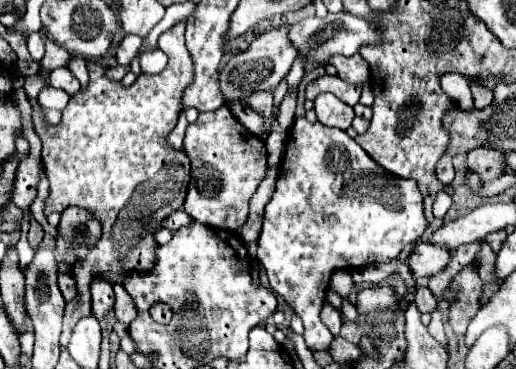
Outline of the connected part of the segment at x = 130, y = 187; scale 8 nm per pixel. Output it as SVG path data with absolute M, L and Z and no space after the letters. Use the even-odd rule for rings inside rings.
M185 20L179 22L179 24L175 24L169 32L165 32L165 34L159 36L159 48L169 56L169 64L167 64L167 68L165 68L161 74L155 74L155 76L141 74L141 76L133 82L133 86L123 88L121 82L111 82L111 80L107 80L107 78L103 76L103 68L101 68L99 64L89 64L89 86L87 86L85 92L77 92L75 96L71 96L67 108L63 110L63 120L61 120L57 126L35 124L35 130L37 130L37 134L41 136L41 142L43 142L43 152L41 152L43 168L45 168L45 174L47 174L47 178L49 178L47 212L63 212L63 210L67 210L69 206L77 206L77 208L83 208L83 210L95 214L95 216L101 220L101 228L103 228L103 234L101 234L99 242L93 246L93 252L89 252L83 260L79 260L79 262L73 266L73 274L71 274L71 276L73 276L73 280L75 280L75 284L77 284L77 296L75 296L75 300L67 302L67 306L65 306L63 332L61 332L61 346L63 346L63 348L65 348L67 342L69 342L69 334L71 334L73 326L75 326L81 318L89 316L89 310L91 310L91 294L89 294L89 290L91 290L91 280L101 278L101 280L109 280L109 284L123 284L125 278L127 278L127 274L131 274L133 270L139 270L139 272L149 272L149 270L153 270L153 266L155 266L155 262L157 262L157 256L155 256L155 254L157 254L157 246L159 246L159 244L155 242L155 232L163 228L163 220L165 220L169 214L181 210L183 204L185 204L187 186L189 186L189 178L191 178L189 158L187 158L187 154L185 154L183 150L175 150L175 148L169 144L169 134L173 132L173 128L175 128L175 124L177 124L177 118L179 118L179 112L181 112L181 108L183 108L183 102L181 102L183 92L185 92L185 88L193 82L193 76L195 76L193 58L191 58L187 46L185 46L183 32L185 32Z

